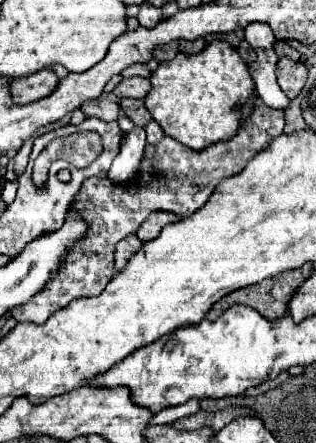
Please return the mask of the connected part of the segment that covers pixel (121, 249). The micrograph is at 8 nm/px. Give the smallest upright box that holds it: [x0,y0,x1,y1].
[114,235,142,269]

